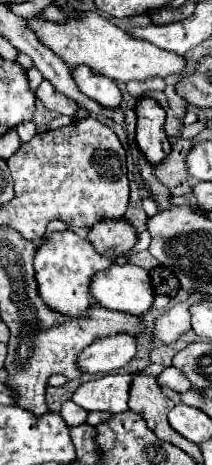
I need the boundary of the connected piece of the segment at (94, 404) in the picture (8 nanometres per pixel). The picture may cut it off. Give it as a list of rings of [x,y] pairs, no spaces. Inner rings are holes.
[[[105,375],[95,381],[79,385],[71,401],[83,407],[85,411],[107,411],[123,413],[127,411],[131,375]]]

